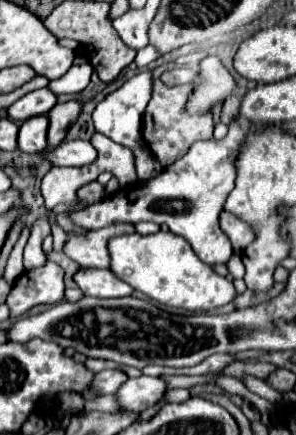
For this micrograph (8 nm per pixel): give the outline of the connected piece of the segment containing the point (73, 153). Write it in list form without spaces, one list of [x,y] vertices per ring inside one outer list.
[[[69,140],[43,154],[43,158],[49,160],[51,166],[85,166],[95,160],[95,148],[87,140]]]

